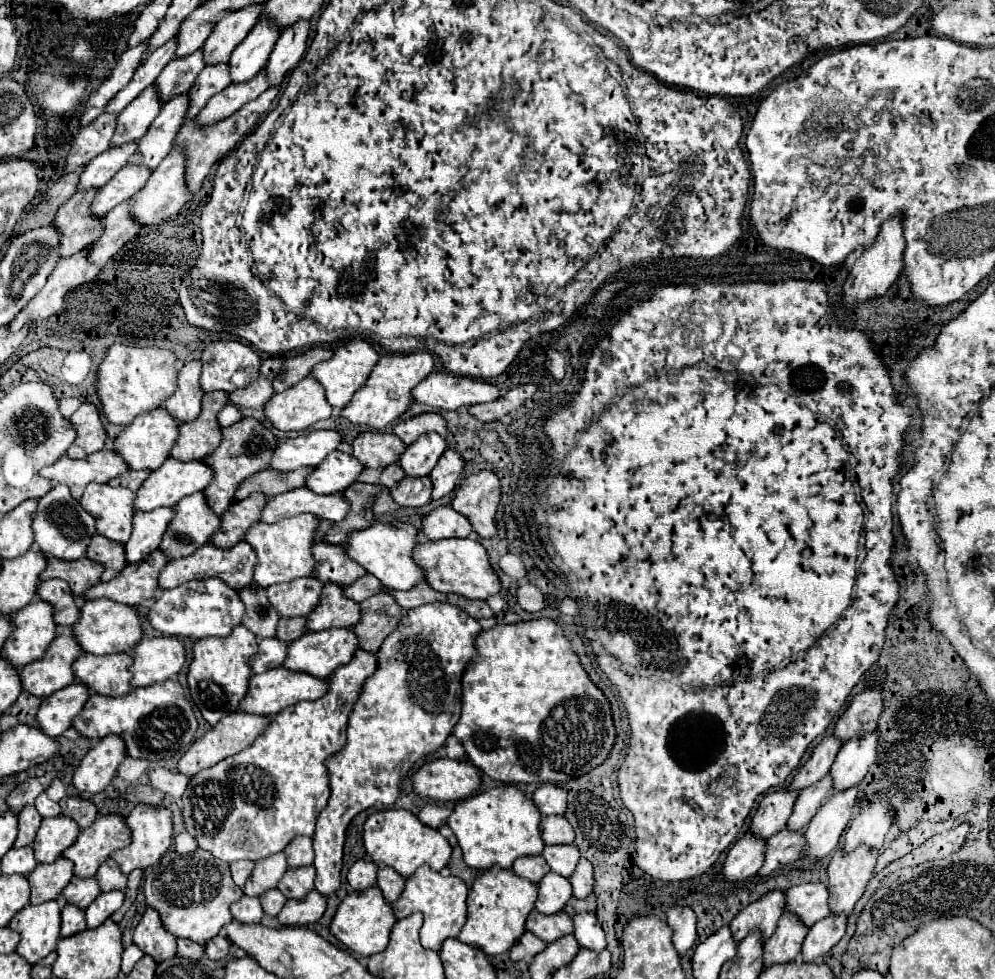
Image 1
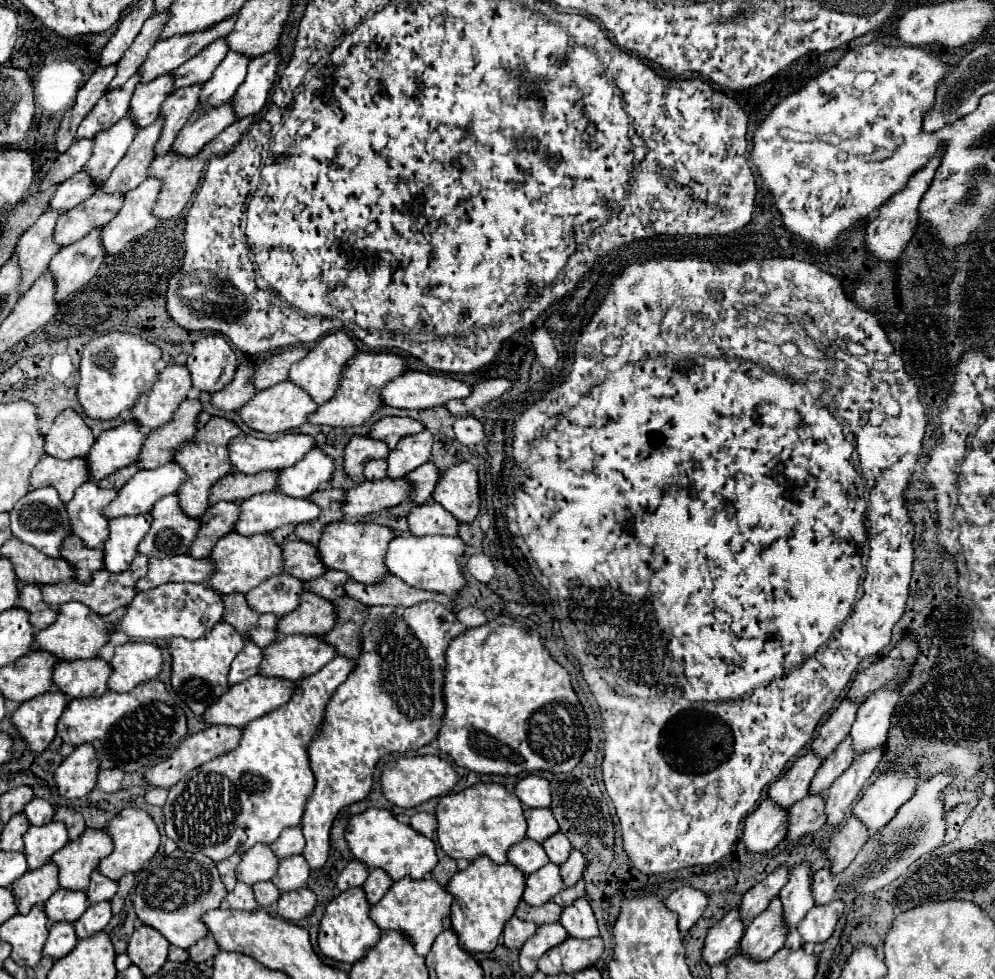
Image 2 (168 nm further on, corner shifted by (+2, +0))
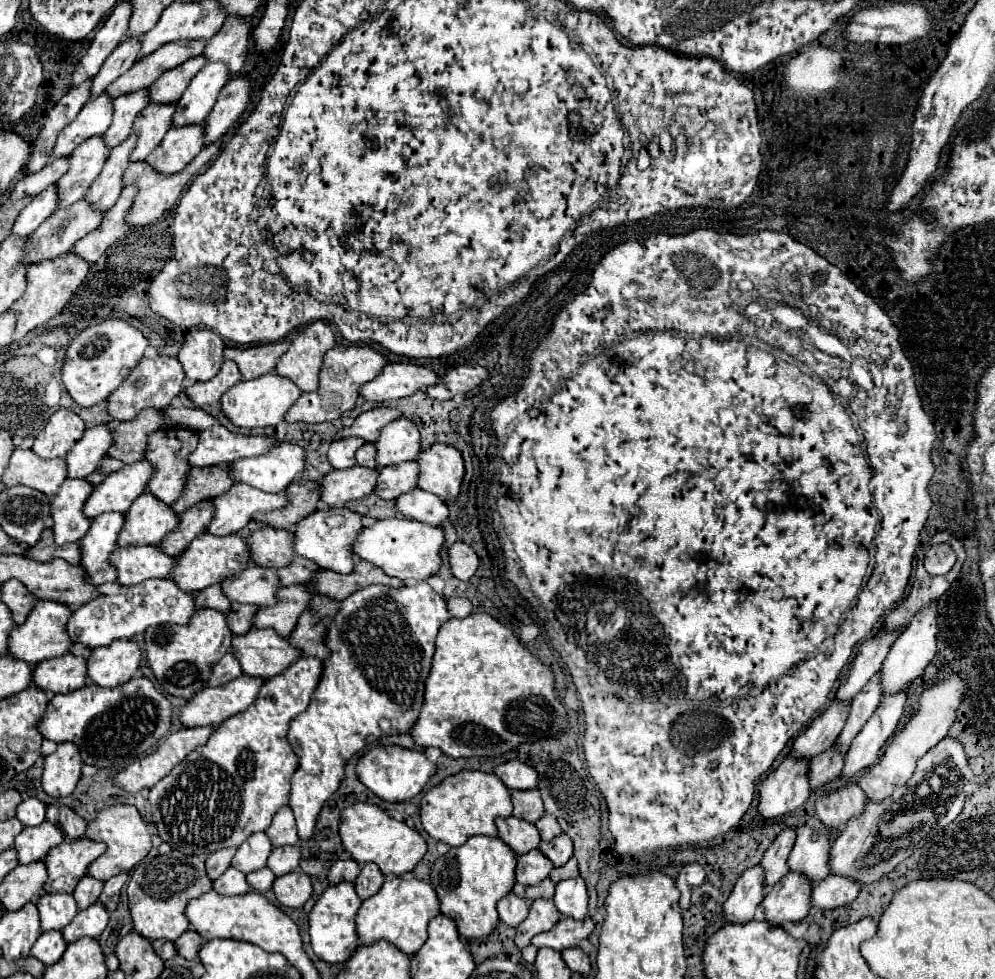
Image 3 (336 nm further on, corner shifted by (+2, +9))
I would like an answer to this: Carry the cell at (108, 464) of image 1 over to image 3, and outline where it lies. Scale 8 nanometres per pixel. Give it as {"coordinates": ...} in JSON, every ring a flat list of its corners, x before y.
{"coordinates":[[14,449,4,471,2,483,6,487,26,485,44,495,56,495,60,483,66,479,64,459,38,459,30,449]]}

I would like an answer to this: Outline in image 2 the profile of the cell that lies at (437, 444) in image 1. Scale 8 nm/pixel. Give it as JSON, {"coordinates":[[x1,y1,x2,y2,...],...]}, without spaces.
{"coordinates":[[422,430,420,434,404,436,398,446,388,454,388,476,390,478,402,478,408,472,416,470,432,456,432,444,434,436,428,430]]}

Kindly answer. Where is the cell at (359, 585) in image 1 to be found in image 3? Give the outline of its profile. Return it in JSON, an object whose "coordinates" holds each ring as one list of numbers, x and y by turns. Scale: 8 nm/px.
{"coordinates":[[294,557,292,563,288,563,288,567,278,569,280,575,280,585,296,585,296,583,308,583,308,579,312,579,314,573,318,573,320,569,316,567,316,563,312,563,310,559,304,557]]}

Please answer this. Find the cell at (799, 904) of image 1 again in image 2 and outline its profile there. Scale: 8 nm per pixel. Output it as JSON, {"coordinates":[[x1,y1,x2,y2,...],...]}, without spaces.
{"coordinates":[[936,774,926,784,920,784,916,794,898,810,898,814,892,818,892,822,882,828,876,836,870,836,866,846,862,848,860,856,838,876,830,874,830,868,822,868,812,876,812,898,814,904,828,904,832,900,842,900,850,904,856,894,860,892,876,892,896,880,900,874,908,870,908,866,920,856,936,846,942,844,944,838,944,818,942,818,942,800,940,794,946,790,946,786,952,782,952,774]]}

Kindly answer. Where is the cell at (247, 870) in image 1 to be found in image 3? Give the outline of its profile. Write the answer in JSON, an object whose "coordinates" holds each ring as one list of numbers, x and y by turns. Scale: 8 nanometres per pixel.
{"coordinates":[[222,849,222,851,216,851,212,853,208,859,206,859,206,871,208,871,208,877,214,881,216,877,220,877,228,867,230,867,230,861,234,857,236,849]]}

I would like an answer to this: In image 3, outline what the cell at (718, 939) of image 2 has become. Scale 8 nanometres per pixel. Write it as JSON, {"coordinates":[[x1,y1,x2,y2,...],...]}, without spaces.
{"coordinates":[[760,865,750,867,736,881,728,901,724,903,724,915,730,923,746,923,754,917,756,907,766,897,764,869]]}

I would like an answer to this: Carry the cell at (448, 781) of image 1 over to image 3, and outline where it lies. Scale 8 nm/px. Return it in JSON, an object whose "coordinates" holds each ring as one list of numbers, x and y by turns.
{"coordinates":[[396,745,390,747,374,747,370,751,366,751,358,763,356,763,356,773,358,779,380,799,396,803,396,801,406,801,416,797,424,785,430,781,430,777,434,775,436,765,432,761,428,761,420,751,410,751,410,749,402,749]]}

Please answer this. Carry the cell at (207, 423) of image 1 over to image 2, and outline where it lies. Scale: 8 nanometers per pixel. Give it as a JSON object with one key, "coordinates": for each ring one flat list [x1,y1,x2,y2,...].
{"coordinates":[[184,400,174,418,152,430,144,442,138,468,158,468,172,462,176,448,184,442,192,442,198,430,198,414,202,412,200,400]]}

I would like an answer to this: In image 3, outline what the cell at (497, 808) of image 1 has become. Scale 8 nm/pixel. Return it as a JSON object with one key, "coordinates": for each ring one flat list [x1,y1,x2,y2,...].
{"coordinates":[[460,771,456,775,446,777,440,785,432,787,420,803,420,821,424,831,442,843,448,843,452,847,464,845,472,835,492,835,496,837,496,817,510,817,512,815,512,803,510,803,510,791,496,779,494,773,484,771]]}

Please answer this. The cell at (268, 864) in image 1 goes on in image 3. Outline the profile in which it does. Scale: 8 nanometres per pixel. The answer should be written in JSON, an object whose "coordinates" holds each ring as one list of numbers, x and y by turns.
{"coordinates":[[254,833,238,847,238,851,232,859,232,867,240,869,242,873,262,869,262,867,266,867,266,859,268,859,270,851,272,851,272,843,266,837,266,833]]}

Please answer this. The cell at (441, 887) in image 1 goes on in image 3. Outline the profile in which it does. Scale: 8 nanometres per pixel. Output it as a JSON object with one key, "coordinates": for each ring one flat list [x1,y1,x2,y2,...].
{"coordinates":[[392,877,386,879,376,895,362,901,356,915,356,933,360,945,372,945,376,941,388,941,406,955,414,955,428,939,428,923,440,915,440,901,436,891,426,881,414,877]]}

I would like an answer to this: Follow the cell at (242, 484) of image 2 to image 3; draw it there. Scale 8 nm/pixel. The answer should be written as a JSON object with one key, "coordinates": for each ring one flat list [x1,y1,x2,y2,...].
{"coordinates":[[194,467,186,477,186,485,180,499,170,507,176,513,182,513,188,507,196,505,198,501,214,499,226,493,230,487,232,487,232,479,226,467,200,467,200,469]]}

